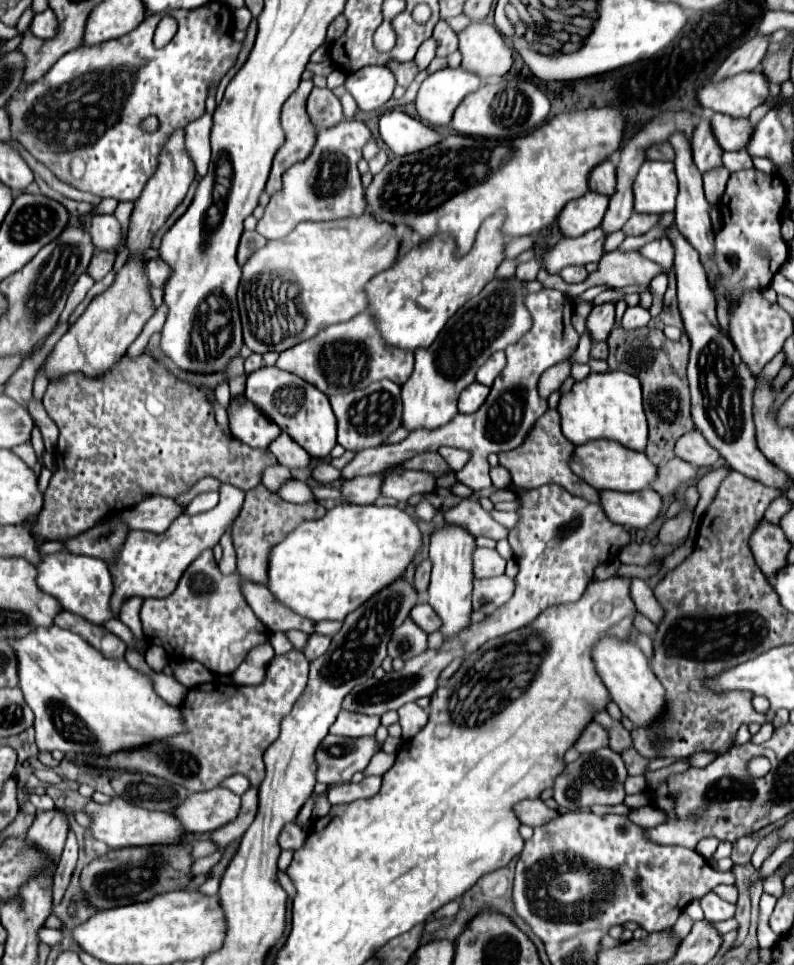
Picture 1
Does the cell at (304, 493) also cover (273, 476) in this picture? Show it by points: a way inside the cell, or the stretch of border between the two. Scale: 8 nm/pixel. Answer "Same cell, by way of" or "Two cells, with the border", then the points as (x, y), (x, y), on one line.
Two cells, with the border (278, 494), (279, 490), (284, 485), (286, 485), (286, 483), (289, 483), (291, 480), (295, 480), (297, 478)

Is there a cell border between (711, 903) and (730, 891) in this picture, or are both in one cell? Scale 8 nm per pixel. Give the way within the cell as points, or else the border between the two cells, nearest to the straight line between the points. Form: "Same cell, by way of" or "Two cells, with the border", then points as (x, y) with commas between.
Two cells, with the border (714, 890), (722, 899), (725, 899), (730, 903), (736, 904)

